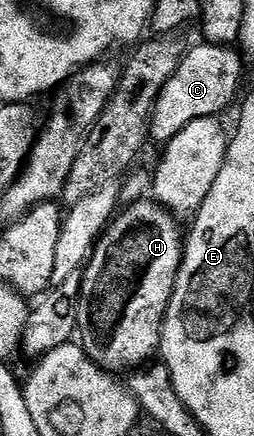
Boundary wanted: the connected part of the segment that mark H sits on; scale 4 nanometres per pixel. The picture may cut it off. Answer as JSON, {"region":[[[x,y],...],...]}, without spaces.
{"region":[[[147,202],[124,206],[116,214],[99,238],[85,268],[89,319],[91,315],[91,327],[95,330],[95,348],[90,348],[89,354],[94,363],[108,373],[130,373],[150,364],[156,358],[159,343],[163,340],[163,318],[167,316],[175,278],[179,276],[179,267],[183,263],[185,231],[184,228],[183,231],[179,228],[180,220],[158,202]]]}

